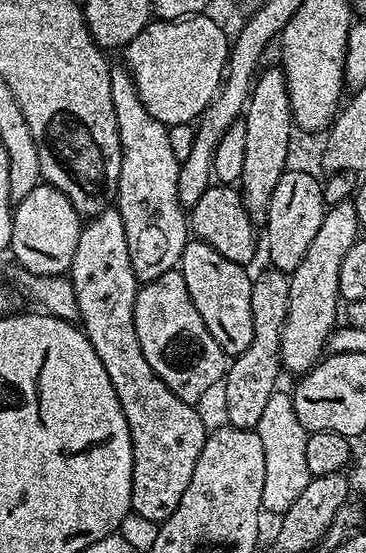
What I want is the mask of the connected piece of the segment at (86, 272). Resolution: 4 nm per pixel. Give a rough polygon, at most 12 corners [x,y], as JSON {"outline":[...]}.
{"outline":[[118,207],[88,219],[69,279],[129,422],[131,511],[177,510],[208,425],[137,342]]}

